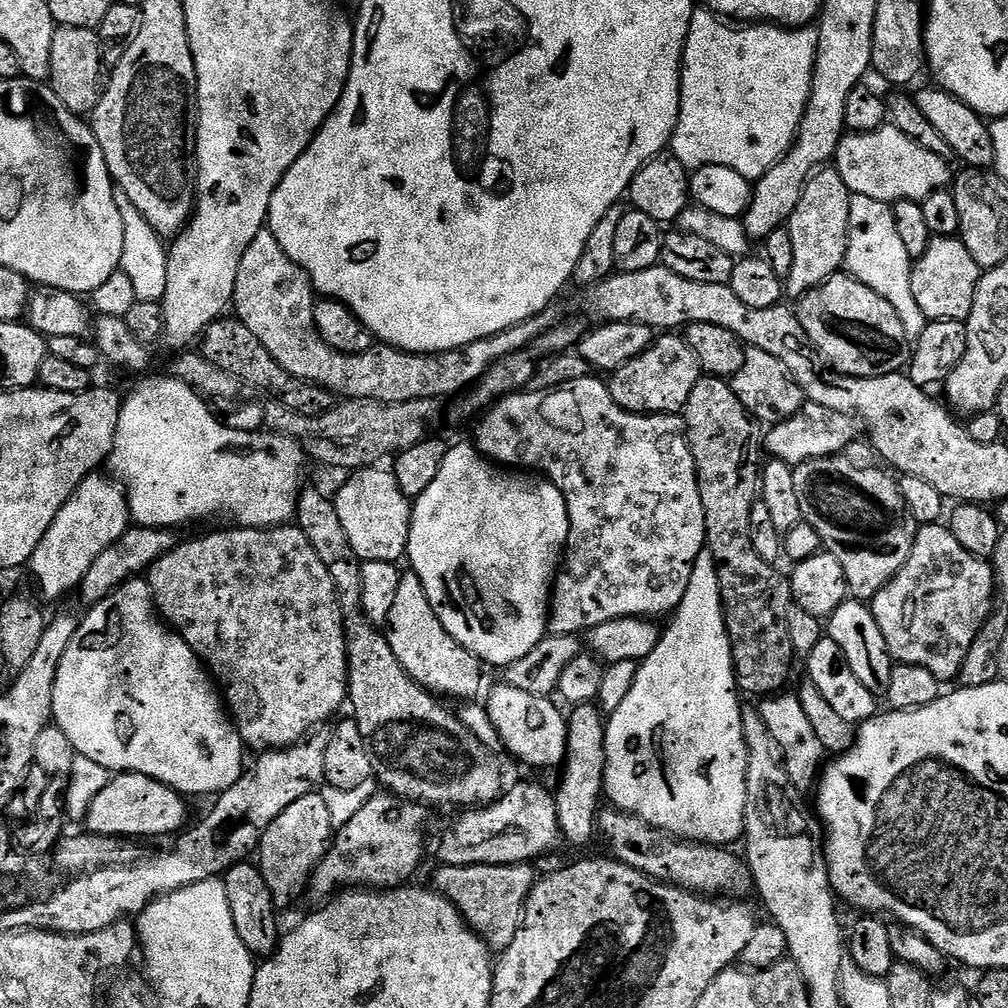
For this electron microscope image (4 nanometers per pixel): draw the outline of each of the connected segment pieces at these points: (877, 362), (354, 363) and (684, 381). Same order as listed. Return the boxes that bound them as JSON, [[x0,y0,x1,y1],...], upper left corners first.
[[797,274,912,380],[231,230,565,404],[607,334,701,416]]

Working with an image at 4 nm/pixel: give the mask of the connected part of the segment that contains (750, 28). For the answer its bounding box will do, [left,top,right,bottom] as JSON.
[671,6,819,182]

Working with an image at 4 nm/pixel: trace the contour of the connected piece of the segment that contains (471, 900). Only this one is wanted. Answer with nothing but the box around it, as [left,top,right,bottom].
[432,863,538,953]

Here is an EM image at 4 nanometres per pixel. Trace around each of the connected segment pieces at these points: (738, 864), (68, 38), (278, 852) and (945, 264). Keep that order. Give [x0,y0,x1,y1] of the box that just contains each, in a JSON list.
[[598,806,753,898],[47,27,106,117],[258,791,334,910],[912,236,982,321]]

